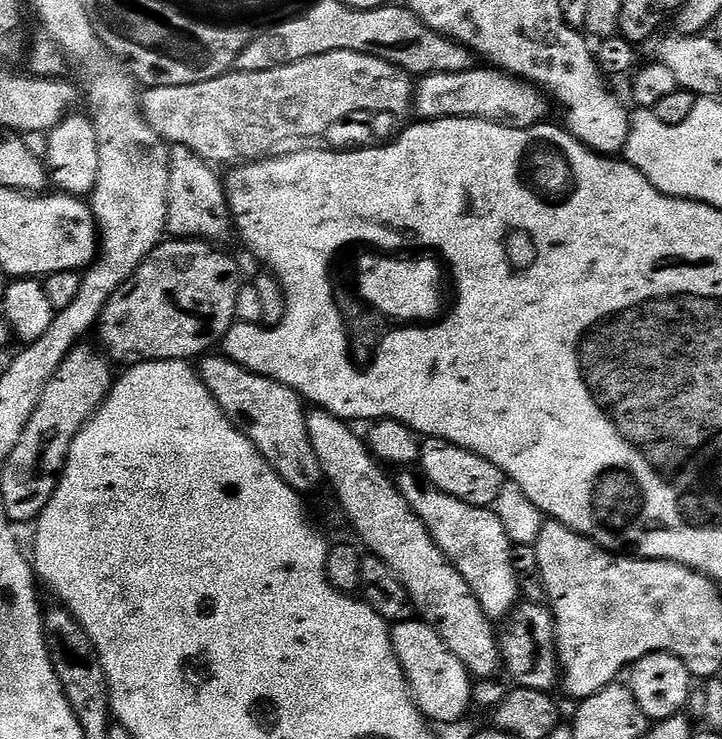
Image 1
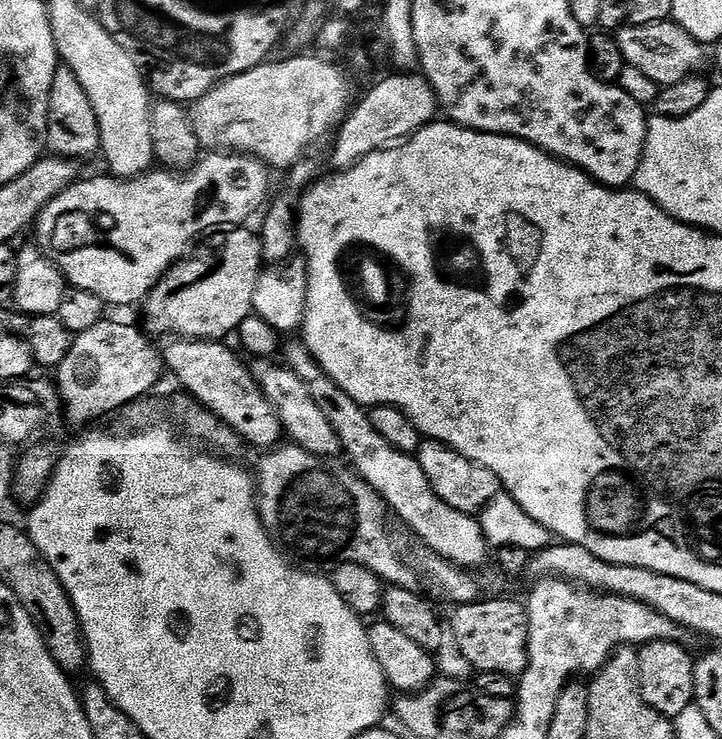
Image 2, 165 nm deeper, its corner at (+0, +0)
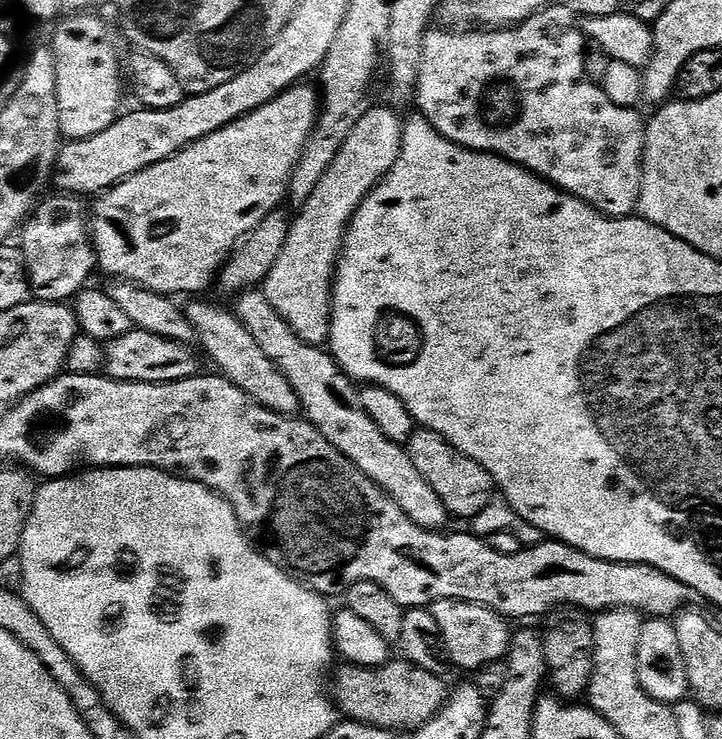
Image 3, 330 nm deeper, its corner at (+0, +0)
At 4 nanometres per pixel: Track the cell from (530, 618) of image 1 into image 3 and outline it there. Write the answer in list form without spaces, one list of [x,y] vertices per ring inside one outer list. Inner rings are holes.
[[[439,600],[430,605],[430,611],[442,630],[442,642],[451,663],[475,670],[487,664],[499,664],[507,657],[514,632],[508,629],[509,621],[494,610],[461,600]]]

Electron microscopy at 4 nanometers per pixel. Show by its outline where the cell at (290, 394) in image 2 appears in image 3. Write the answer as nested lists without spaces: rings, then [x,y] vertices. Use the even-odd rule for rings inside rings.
[[[196,298],[192,305],[187,305],[188,321],[190,326],[194,326],[196,331],[195,343],[204,347],[203,355],[216,363],[215,371],[226,377],[231,384],[238,386],[254,402],[258,402],[263,408],[269,408],[271,412],[277,412],[283,416],[295,417],[301,411],[298,402],[298,394],[294,394],[294,386],[286,382],[284,375],[262,354],[262,349],[258,347],[258,342],[238,322],[235,311],[219,308],[216,304],[207,304],[204,298]]]

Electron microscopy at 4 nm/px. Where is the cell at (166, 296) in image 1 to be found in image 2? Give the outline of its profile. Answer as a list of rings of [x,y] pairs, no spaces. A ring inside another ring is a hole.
[[[232,226],[224,234],[212,248],[212,260],[208,256],[194,257],[195,255],[185,258],[169,268],[167,274],[152,287],[152,293],[143,301],[142,309],[144,308],[144,320],[148,323],[147,331],[153,337],[223,341],[228,338],[224,336],[230,335],[236,327],[237,331],[253,315],[252,303],[258,278],[266,264],[262,242],[259,235],[253,229],[251,232],[248,226]]]

